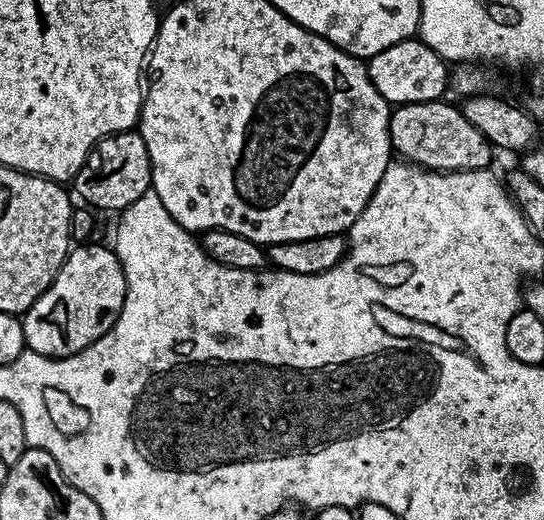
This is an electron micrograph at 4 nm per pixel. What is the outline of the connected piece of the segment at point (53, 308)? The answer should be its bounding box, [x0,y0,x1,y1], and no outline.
[24,243,125,356]

